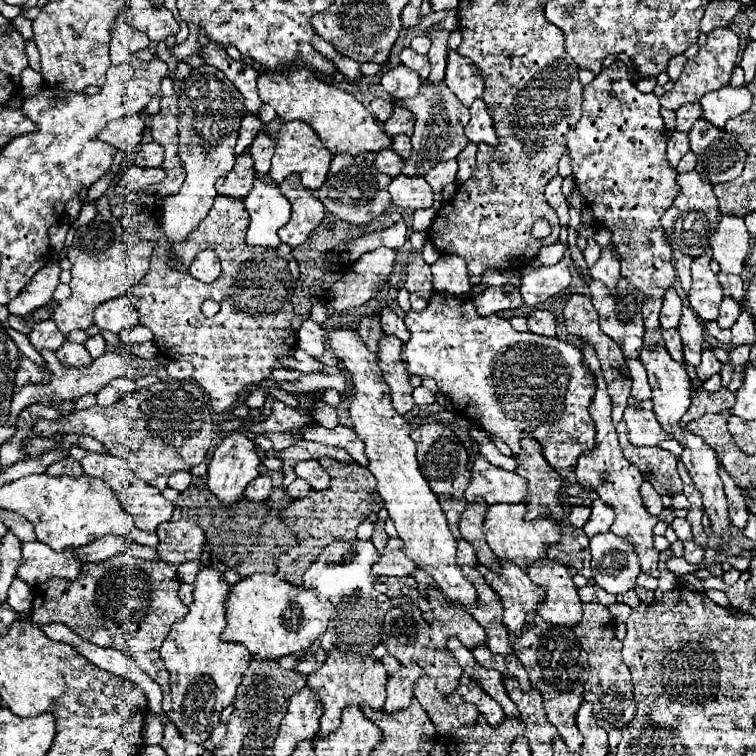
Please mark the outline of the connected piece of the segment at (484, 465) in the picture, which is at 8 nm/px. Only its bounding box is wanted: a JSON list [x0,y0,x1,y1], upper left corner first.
[464,453,526,505]

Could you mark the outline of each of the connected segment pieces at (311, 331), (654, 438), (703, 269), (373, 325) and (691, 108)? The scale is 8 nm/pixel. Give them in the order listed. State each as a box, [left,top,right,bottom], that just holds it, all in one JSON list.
[[298,319,326,357],[624,407,670,447],[688,253,722,321],[358,313,384,353],[676,103,702,133]]

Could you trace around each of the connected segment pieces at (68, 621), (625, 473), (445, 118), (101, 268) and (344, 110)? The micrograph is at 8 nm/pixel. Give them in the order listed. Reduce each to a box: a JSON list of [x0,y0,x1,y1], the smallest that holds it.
[[32,553,188,713],[576,345,660,577],[390,79,470,177],[52,197,154,335],[258,69,392,153]]

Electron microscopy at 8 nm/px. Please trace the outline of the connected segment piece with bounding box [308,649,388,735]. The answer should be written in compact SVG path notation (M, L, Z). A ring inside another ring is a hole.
M330 649L326 655L324 665L308 675L308 687L318 691L318 699L324 707L324 715L320 719L320 735L334 733L340 725L340 715L348 703L370 705L372 709L384 709L386 699L386 669L384 665L372 655L360 653L346 653L340 649Z

